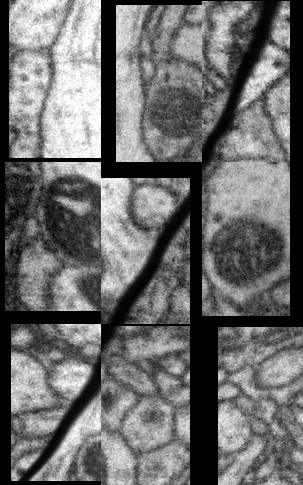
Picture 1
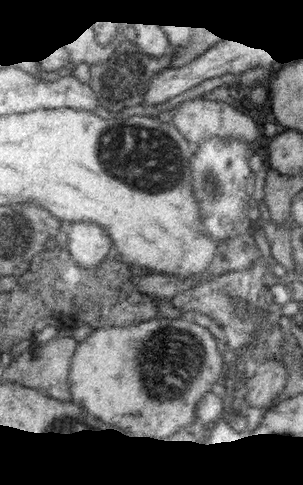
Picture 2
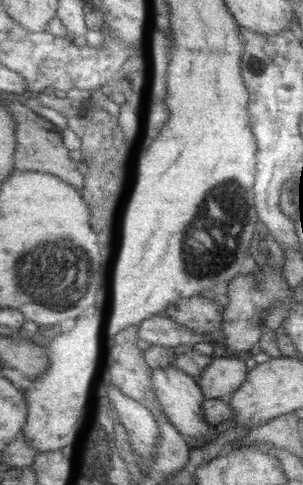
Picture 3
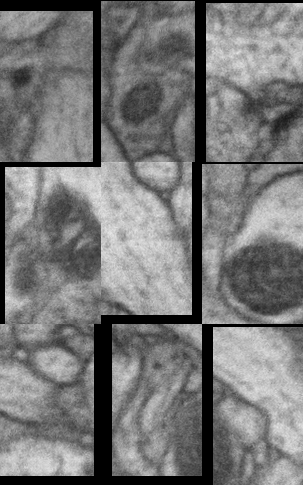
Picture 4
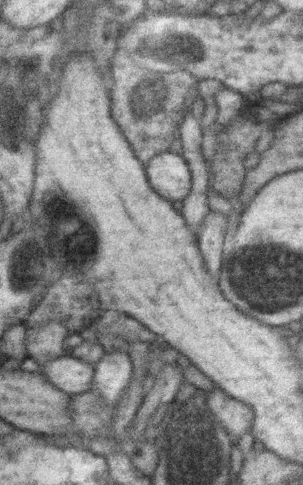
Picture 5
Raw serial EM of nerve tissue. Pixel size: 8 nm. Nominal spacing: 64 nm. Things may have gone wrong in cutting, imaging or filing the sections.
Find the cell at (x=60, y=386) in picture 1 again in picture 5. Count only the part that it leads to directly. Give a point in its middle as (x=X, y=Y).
(x=71, y=376)

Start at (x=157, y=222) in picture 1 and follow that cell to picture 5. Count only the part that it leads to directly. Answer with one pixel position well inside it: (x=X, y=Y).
(x=169, y=173)

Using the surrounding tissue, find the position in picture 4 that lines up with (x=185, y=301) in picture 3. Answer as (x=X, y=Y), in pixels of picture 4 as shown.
(x=100, y=303)

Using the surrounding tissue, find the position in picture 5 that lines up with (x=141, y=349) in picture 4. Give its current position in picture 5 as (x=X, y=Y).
(x=130, y=357)

